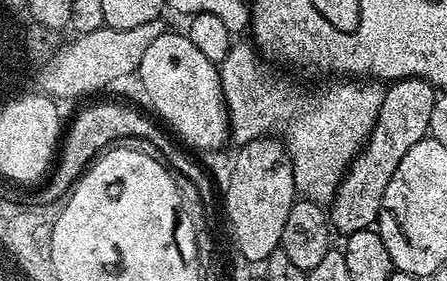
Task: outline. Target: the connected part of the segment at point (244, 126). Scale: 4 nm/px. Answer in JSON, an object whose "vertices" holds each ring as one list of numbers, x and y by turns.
{"vertices":[[237,40,230,47,226,59,218,65,224,102,228,108,231,140,245,145,259,137,275,135,288,150,288,157,292,160,292,174,297,194,310,201,331,202,340,180,344,178,344,173,366,143,374,127,374,119,378,119,378,107,382,107,385,86,372,79,336,79,340,81,326,86,325,89,303,93,300,89,291,89,284,81,276,81,275,75,263,65,265,62,261,54,249,42,248,45]]}

